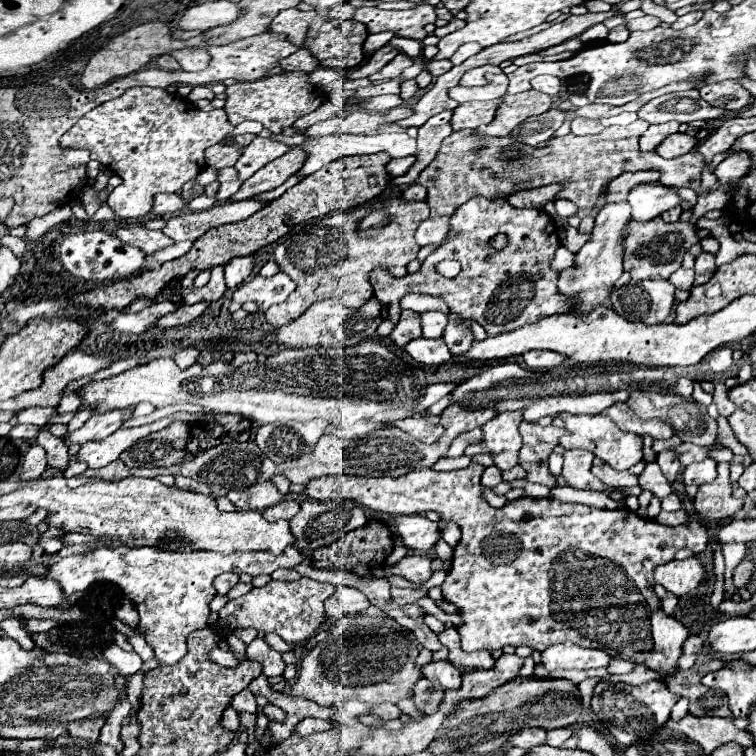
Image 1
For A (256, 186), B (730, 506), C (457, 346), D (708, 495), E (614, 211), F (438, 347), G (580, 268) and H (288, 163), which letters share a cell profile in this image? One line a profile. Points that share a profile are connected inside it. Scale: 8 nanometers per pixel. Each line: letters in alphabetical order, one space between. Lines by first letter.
A H
B D
C
E G
F

